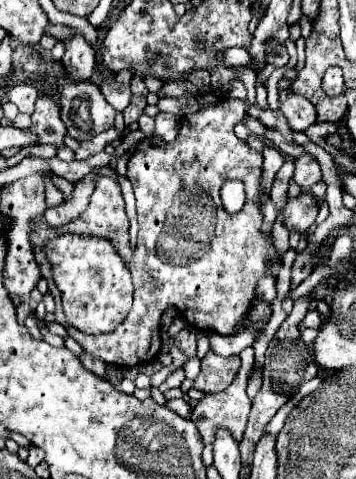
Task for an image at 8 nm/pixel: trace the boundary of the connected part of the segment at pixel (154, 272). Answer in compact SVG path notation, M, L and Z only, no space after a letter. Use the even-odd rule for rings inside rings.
M221 99L211 105L201 105L197 113L185 115L179 135L173 141L141 141L137 145L127 161L127 177L133 183L139 217L135 251L131 251L129 243L129 221L120 186L108 176L97 179L85 213L55 231L55 235L95 235L109 241L133 277L135 293L131 313L115 331L87 335L67 325L59 309L59 289L53 281L51 263L41 263L41 273L57 303L55 321L63 323L67 333L87 353L117 367L149 363L161 349L159 319L167 305L175 305L189 325L199 331L233 335L257 297L257 283L267 277L267 271L277 281L283 261L273 245L273 235L261 231L263 215L257 199L263 156L237 139L233 131L248 116L245 101ZM227 179L241 179L245 183L247 201L239 213L227 213L221 205L219 191Z

